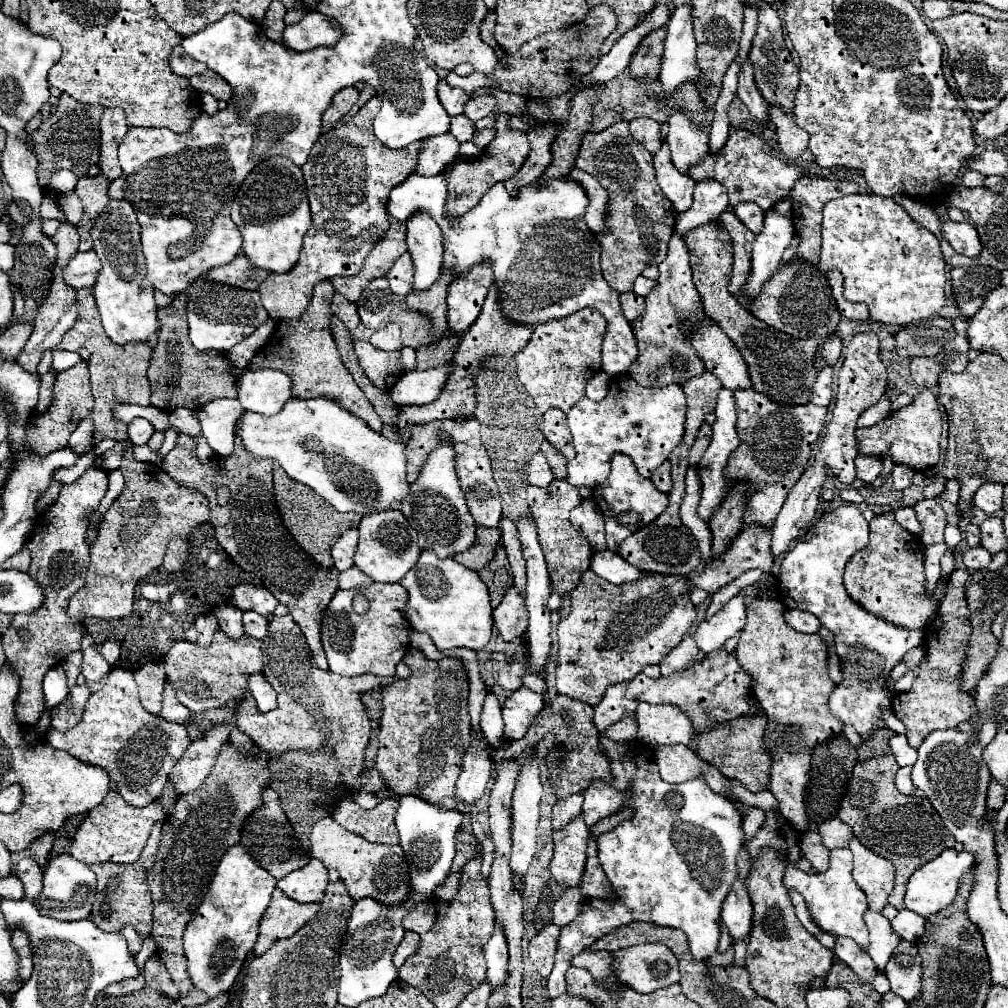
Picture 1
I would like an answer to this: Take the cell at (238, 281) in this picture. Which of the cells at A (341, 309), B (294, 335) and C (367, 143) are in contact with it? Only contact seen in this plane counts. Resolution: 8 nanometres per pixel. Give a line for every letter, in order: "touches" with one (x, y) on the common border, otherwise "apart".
A: apart
B: apart
C: touches (262, 281)

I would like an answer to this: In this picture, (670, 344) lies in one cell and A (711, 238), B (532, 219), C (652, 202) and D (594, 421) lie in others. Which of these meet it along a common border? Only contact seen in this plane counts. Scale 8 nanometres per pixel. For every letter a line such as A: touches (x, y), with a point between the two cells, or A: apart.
A: touches (691, 275)
B: touches (637, 346)
C: touches (667, 248)
D: touches (651, 386)

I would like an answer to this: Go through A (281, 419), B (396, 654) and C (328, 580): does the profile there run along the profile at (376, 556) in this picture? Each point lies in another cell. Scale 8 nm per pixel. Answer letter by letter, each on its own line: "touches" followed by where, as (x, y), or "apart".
A: touches (379, 511)
B: touches (387, 583)
C: apart

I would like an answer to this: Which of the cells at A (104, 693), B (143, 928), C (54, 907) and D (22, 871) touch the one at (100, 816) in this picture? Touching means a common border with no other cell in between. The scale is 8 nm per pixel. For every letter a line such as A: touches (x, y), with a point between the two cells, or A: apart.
A: touches (129, 803)
B: touches (114, 861)
C: touches (78, 859)
D: apart

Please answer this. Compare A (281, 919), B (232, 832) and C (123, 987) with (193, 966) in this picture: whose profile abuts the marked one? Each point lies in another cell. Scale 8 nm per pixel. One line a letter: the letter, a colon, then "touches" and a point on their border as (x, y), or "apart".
A: touches (262, 917)
B: touches (195, 913)
C: apart

